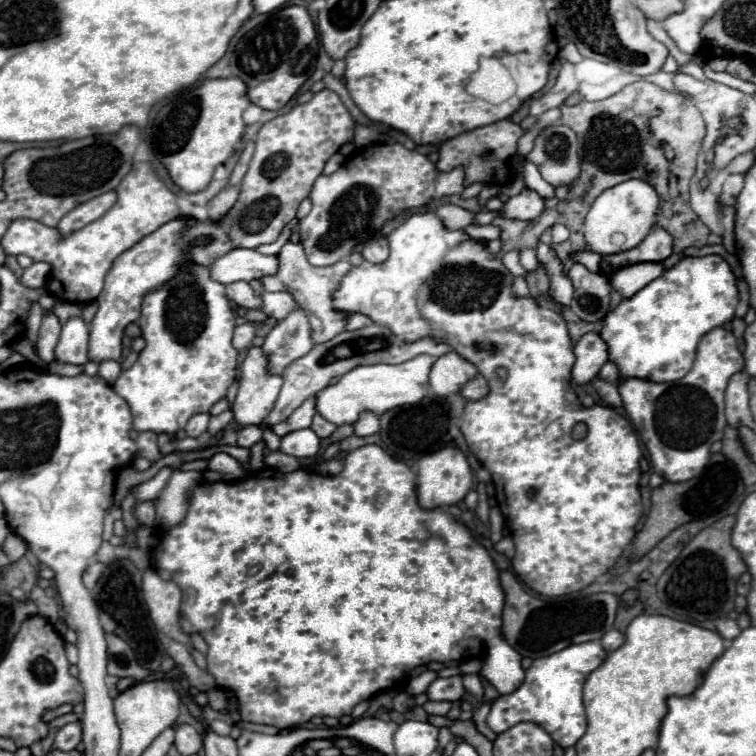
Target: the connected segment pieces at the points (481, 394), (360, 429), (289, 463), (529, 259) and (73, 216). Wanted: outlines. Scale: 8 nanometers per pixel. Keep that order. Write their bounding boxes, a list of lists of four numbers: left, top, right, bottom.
[[462,375,488,401],[354,413,380,437],[266,451,300,473],[520,249,540,271],[56,191,116,235]]

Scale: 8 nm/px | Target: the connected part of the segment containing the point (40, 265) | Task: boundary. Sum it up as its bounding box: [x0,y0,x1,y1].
[20,261,50,289]

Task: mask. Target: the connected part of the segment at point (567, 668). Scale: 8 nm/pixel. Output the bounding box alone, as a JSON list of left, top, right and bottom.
[486,641,606,749]

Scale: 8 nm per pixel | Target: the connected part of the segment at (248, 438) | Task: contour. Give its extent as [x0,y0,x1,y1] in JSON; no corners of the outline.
[238,425,262,447]

